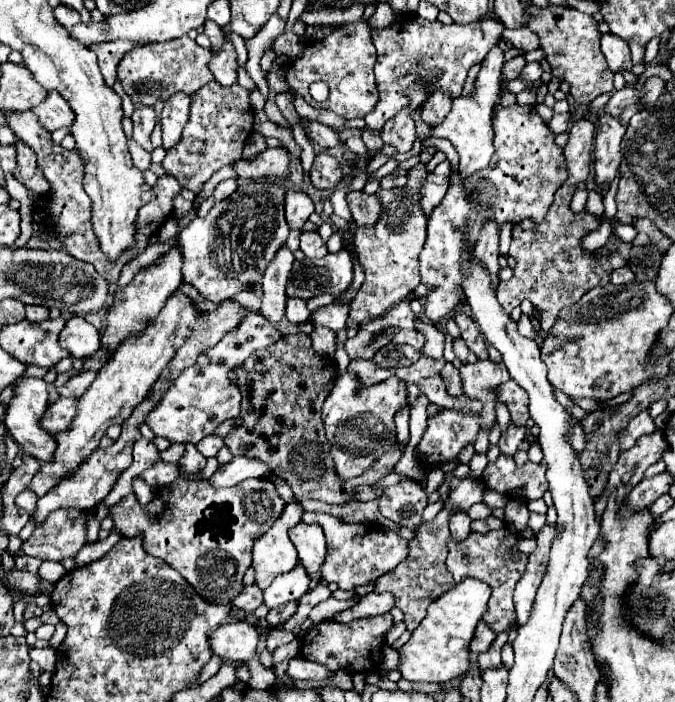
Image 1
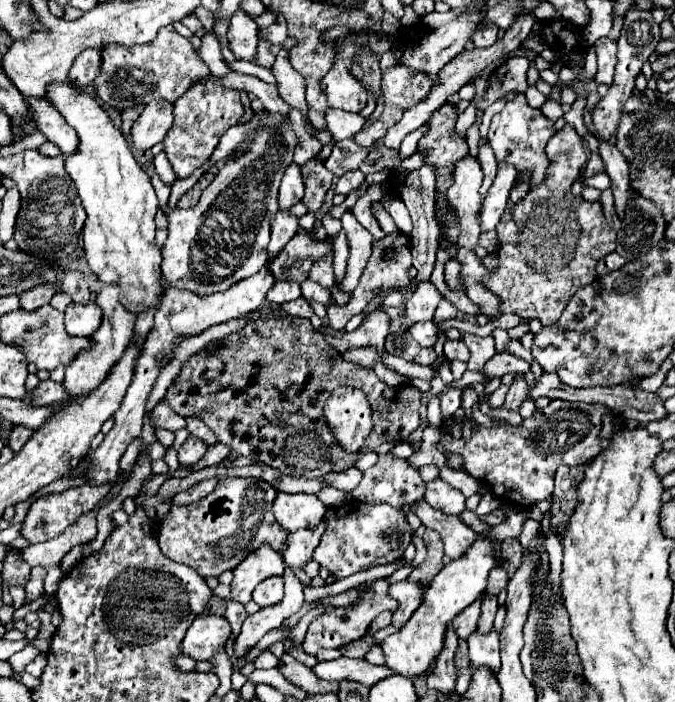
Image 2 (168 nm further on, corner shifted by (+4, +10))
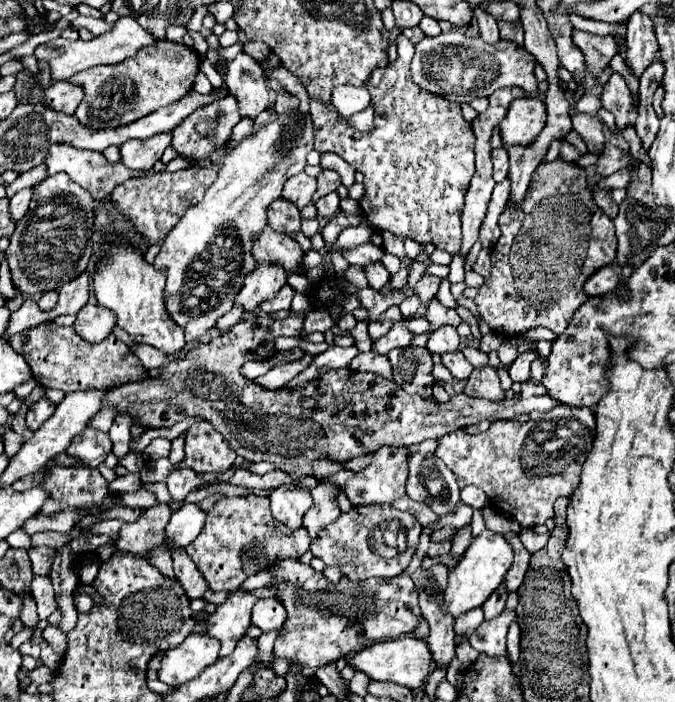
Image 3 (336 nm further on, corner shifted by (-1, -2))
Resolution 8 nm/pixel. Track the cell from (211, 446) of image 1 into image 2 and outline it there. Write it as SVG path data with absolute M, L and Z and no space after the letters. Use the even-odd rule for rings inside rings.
M190 436L190 438L182 444L182 448L180 448L180 452L178 452L180 464L196 464L196 462L206 454L206 448L208 448L208 446L206 446L200 438Z

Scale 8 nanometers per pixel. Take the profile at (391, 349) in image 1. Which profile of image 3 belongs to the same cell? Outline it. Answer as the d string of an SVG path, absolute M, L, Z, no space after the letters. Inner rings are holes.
M397 348L389 352L389 362L393 368L393 380L407 394L431 396L433 374L431 374L431 354L427 348Z

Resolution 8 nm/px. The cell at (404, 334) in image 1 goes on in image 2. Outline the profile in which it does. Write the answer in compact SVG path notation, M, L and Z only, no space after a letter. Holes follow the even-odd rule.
M416 322L416 324L412 324L408 328L408 332L424 348L434 346L434 342L436 342L436 326L434 326L434 322Z

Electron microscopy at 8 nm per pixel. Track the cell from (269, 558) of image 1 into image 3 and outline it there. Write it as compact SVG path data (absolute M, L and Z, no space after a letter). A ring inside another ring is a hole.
M235 592L221 606L217 606L215 614L207 618L207 634L221 642L219 656L229 656L235 650L239 638L246 635L251 624L251 608L255 602L257 598L253 594Z

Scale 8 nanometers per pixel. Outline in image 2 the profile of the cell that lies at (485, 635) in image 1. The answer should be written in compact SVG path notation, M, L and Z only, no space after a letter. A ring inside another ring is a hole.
M476 600L474 604L470 604L470 606L462 612L462 616L456 616L456 620L452 622L456 634L458 634L462 640L466 640L470 634L476 632L476 628L478 628L478 618L480 618L480 604L482 604L482 602Z

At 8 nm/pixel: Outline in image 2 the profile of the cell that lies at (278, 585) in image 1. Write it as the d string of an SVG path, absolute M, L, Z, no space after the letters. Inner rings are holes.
M270 576L262 580L252 594L252 600L264 608L270 604L278 604L278 600L284 596L284 578L282 576Z

